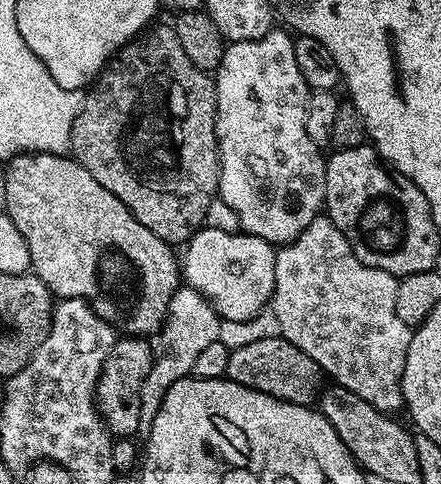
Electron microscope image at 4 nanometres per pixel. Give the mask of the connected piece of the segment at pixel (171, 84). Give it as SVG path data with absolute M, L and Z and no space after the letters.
M152 24L144 29L138 37L134 37L120 47L119 52L107 62L102 73L95 78L86 94L88 97L82 98L79 114L73 119L70 156L74 157L77 163L81 163L81 167L85 167L85 171L89 171L89 175L93 175L93 179L97 179L97 183L101 183L101 187L105 187L105 191L113 191L113 195L117 195L117 199L121 199L121 203L125 203L125 207L129 207L129 211L135 216L137 223L145 223L145 227L149 227L149 231L153 231L153 235L157 235L172 247L179 247L190 241L192 235L204 228L209 203L217 200L219 192L219 144L215 134L217 99L215 98L215 82L212 74L193 65L192 60L185 55L185 50L181 47L181 42L170 24L159 24Z

